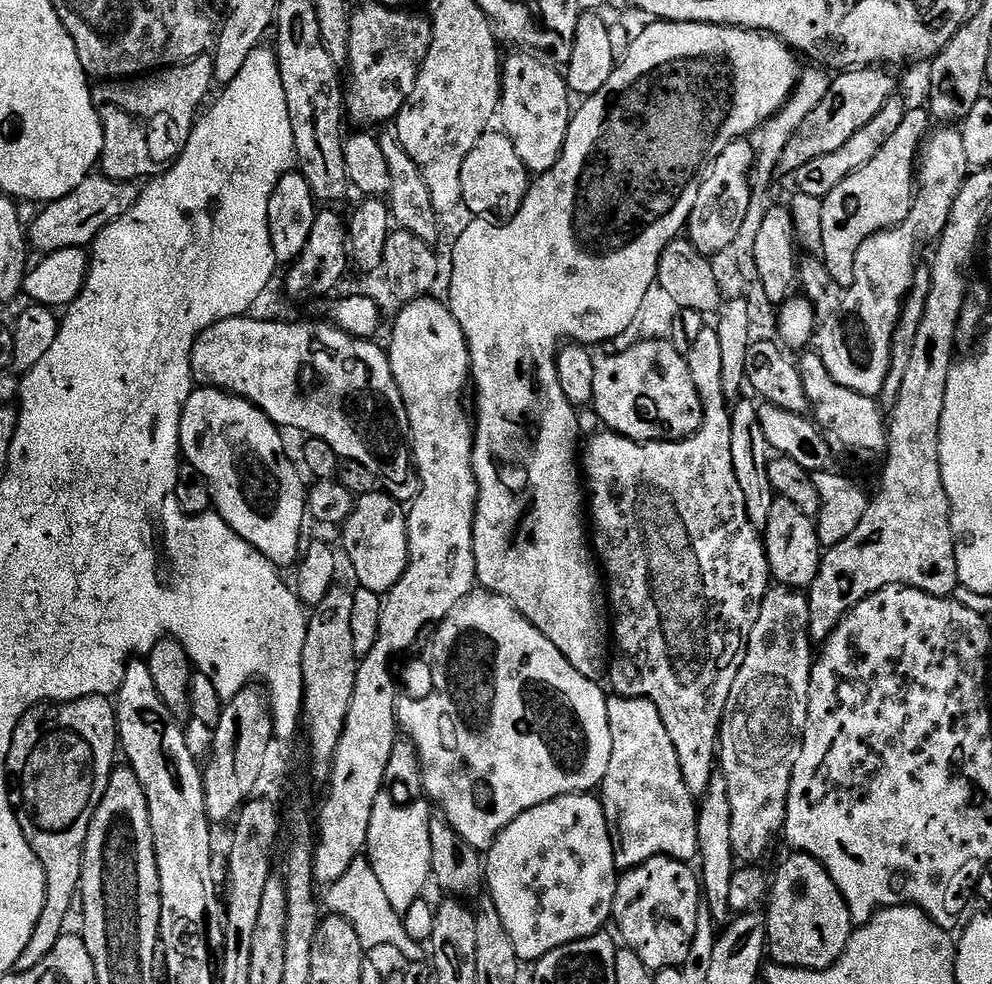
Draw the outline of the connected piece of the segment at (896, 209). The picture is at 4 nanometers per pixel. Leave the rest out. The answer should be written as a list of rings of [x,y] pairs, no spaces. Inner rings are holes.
[[[909,107],[904,113],[898,131],[887,141],[874,159],[866,162],[854,174],[850,174],[820,204],[822,222],[822,261],[828,268],[831,283],[847,290],[854,282],[854,258],[866,238],[887,228],[898,226],[910,214],[914,181],[918,176],[918,157],[922,145],[929,135],[927,107]]]

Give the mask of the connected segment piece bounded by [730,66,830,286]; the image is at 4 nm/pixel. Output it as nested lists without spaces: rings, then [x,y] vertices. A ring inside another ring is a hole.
[[[812,66],[809,72],[807,69],[801,75],[800,83],[792,91],[792,96],[786,101],[784,107],[775,112],[767,122],[760,125],[750,137],[756,160],[752,164],[752,174],[748,177],[748,181],[755,195],[750,202],[750,210],[746,210],[746,222],[742,222],[742,230],[738,230],[738,238],[734,238],[730,252],[730,256],[736,259],[736,272],[744,284],[756,286],[760,283],[758,265],[754,262],[754,241],[758,239],[758,229],[762,227],[762,218],[766,218],[769,208],[774,204],[774,200],[764,195],[767,194],[768,187],[772,184],[772,175],[777,175],[782,150],[786,150],[786,142],[790,142],[790,138],[794,138],[794,130],[798,130],[798,126],[802,126],[802,122],[809,116],[810,110],[814,110],[814,106],[818,106],[818,102],[822,102],[822,98],[826,98],[829,83],[830,76],[827,71],[816,66]]]

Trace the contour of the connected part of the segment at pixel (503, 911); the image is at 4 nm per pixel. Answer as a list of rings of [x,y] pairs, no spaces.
[[[577,794],[575,796],[559,796],[542,806],[534,806],[514,822],[507,824],[492,841],[492,847],[486,852],[486,892],[492,895],[492,904],[495,915],[502,918],[502,924],[510,933],[510,938],[514,941],[514,950],[519,954],[521,961],[535,962],[542,959],[550,950],[558,950],[558,946],[569,944],[575,940],[581,940],[587,936],[592,936],[605,927],[604,923],[612,920],[612,907],[614,906],[614,894],[616,893],[616,881],[618,879],[618,869],[614,858],[614,846],[612,845],[612,834],[608,829],[608,819],[604,813],[604,805],[595,795]]]

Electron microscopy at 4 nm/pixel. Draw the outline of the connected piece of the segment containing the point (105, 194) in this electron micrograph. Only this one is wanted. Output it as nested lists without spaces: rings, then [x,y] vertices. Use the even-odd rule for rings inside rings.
[[[93,174],[85,178],[82,186],[61,200],[45,203],[36,221],[30,224],[30,240],[41,248],[41,253],[66,250],[68,247],[84,248],[100,235],[101,230],[110,222],[122,218],[126,210],[134,206],[141,189],[132,182],[112,180],[103,174]]]

